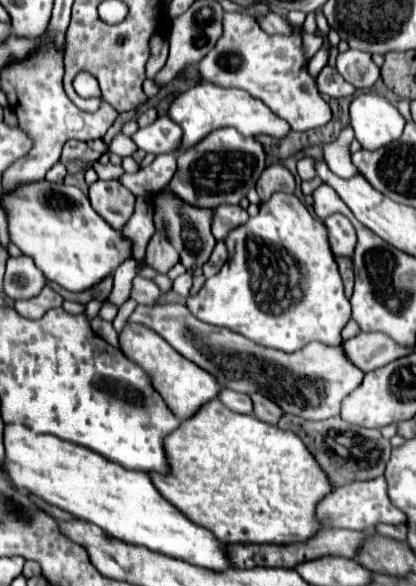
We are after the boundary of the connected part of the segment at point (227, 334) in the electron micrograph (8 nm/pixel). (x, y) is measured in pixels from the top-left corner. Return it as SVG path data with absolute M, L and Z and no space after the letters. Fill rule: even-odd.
M159 303L159 305L139 305L131 319L143 323L155 333L159 333L175 351L185 359L193 361L207 373L211 373L221 387L235 389L239 393L261 393L275 401L285 413L321 421L339 415L341 401L357 389L365 373L347 361L343 345L319 345L311 343L295 353L283 353L249 341L247 337L233 333L231 329L219 329L217 325L207 325L191 315L191 311L181 303Z

